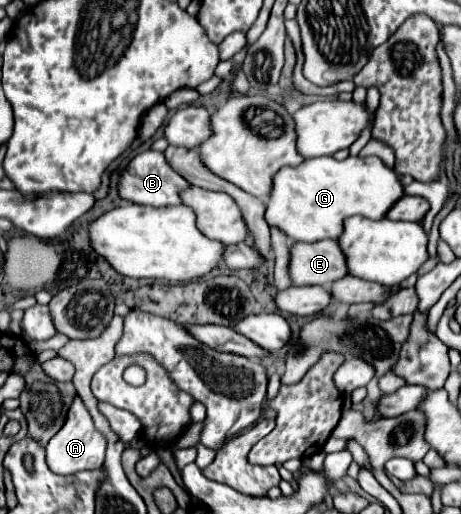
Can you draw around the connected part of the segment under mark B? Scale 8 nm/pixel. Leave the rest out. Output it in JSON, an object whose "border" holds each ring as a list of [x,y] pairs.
{"border":[[[145,151],[137,155],[129,167],[123,171],[119,179],[119,195],[125,201],[137,203],[137,205],[149,205],[149,207],[167,207],[167,205],[183,205],[181,193],[189,189],[191,183],[183,179],[171,165],[167,163],[165,155],[159,151]]]}

